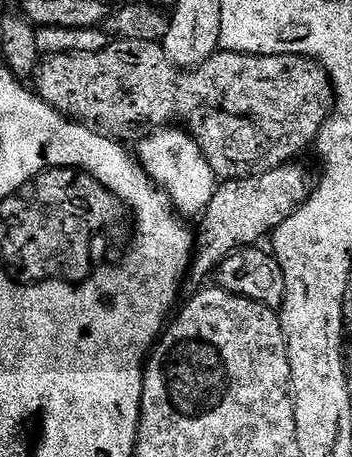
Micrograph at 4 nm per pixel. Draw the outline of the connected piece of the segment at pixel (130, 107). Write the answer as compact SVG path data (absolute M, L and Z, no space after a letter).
M122 40L109 42L106 49L98 53L78 53L74 55L49 55L37 66L34 76L34 90L43 103L49 103L59 115L65 115L68 119L91 127L117 141L139 141L169 125L182 125L183 130L192 136L198 149L202 149L202 157L210 161L210 169L215 173L217 180L245 179L251 175L261 175L275 167L281 167L283 163L295 160L296 154L303 147L311 148L315 144L317 135L320 134L322 125L328 119L334 107L334 92L332 80L329 79L324 68L315 59L307 59L301 55L243 55L237 51L217 50L201 67L181 69L170 61L170 57L159 42Z

